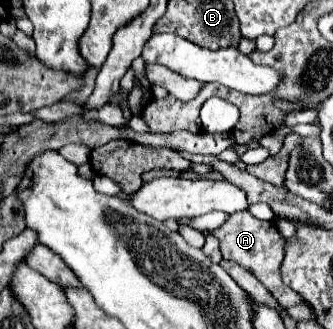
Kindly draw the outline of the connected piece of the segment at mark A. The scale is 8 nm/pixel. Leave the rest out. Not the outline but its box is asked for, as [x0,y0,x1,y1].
[213,211,303,309]

